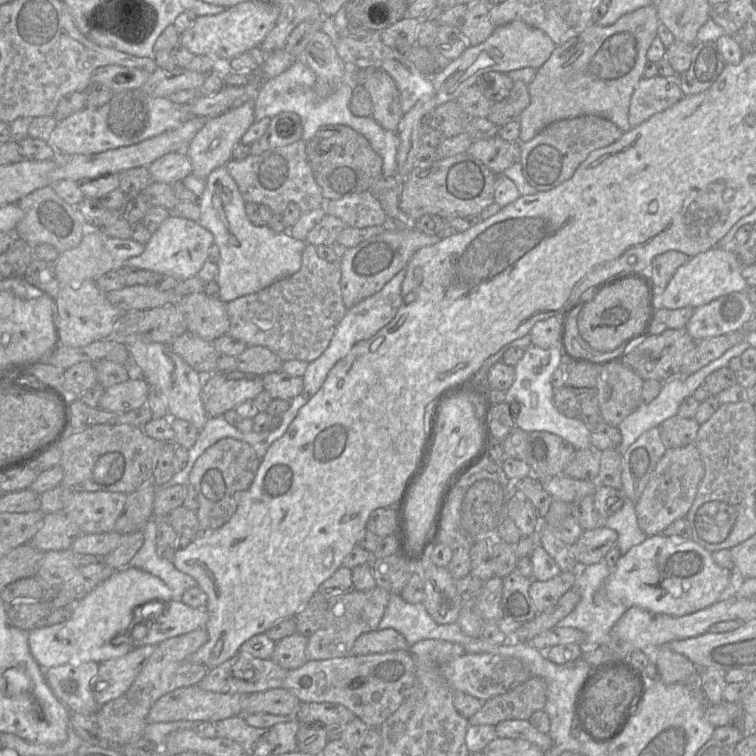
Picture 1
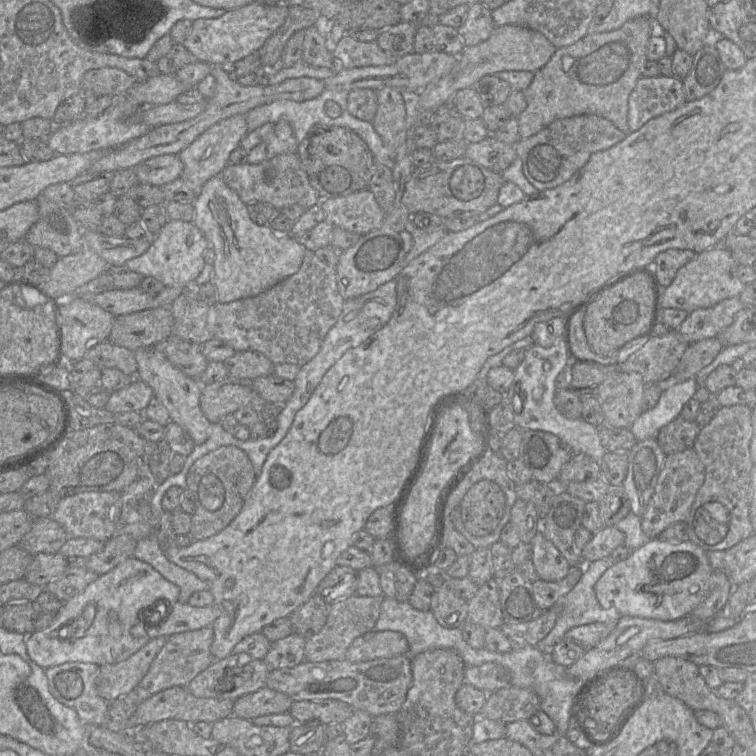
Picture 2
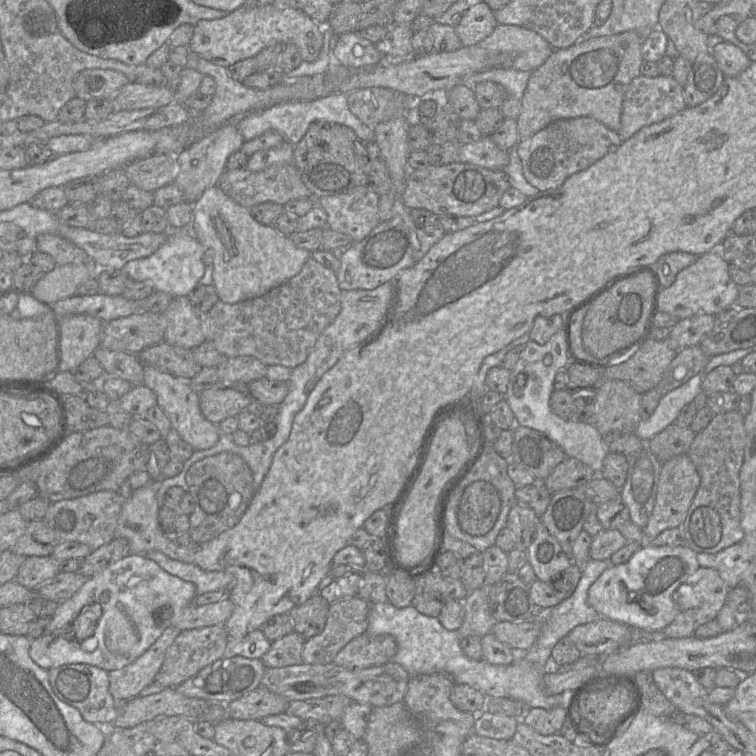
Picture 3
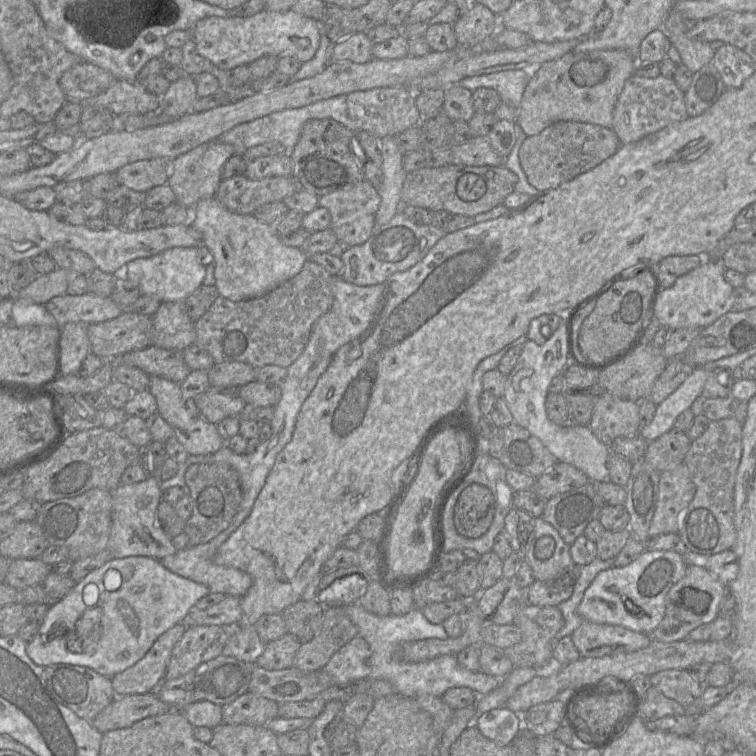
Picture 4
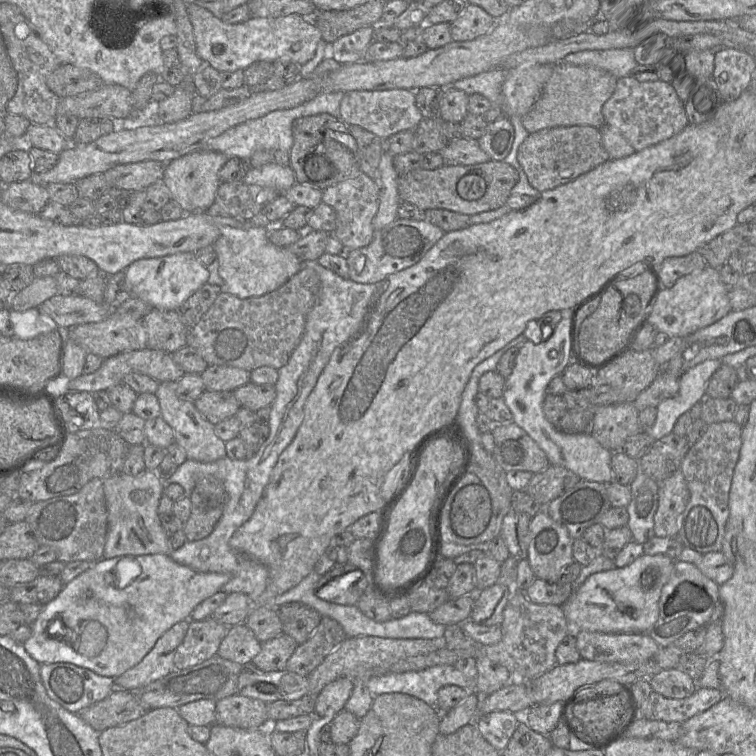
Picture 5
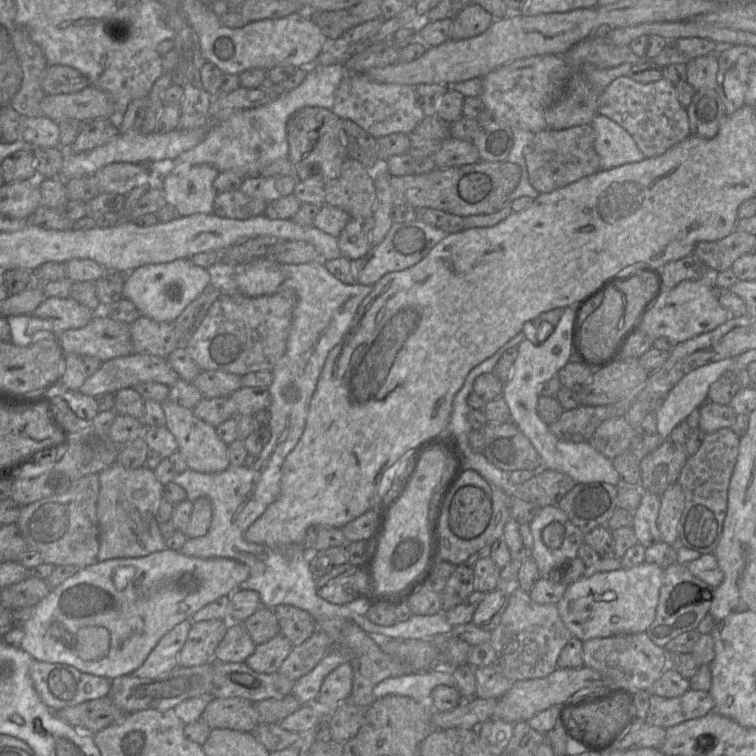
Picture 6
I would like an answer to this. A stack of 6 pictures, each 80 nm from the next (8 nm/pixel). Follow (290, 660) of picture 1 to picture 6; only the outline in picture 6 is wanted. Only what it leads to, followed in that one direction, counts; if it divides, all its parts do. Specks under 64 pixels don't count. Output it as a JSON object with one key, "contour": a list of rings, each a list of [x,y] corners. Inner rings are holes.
{"contour":[[[279,633],[271,640],[256,645],[245,663],[255,672],[271,674],[279,670],[293,647],[290,640]]]}

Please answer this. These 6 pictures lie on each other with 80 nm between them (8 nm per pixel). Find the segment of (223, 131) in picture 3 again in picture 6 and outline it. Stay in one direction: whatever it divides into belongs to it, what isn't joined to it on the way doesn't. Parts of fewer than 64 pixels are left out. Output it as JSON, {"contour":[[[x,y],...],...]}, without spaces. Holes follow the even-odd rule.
{"contour":[[[208,164],[194,165],[179,173],[165,170],[161,190],[166,204],[173,206],[181,217],[213,213],[217,194],[213,183],[218,173]]]}

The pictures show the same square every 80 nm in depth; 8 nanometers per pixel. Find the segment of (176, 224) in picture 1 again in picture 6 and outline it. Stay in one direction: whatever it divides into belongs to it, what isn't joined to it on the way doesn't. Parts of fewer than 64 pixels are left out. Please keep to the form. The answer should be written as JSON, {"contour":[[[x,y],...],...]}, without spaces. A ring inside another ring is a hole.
{"contour":[[[178,259],[168,263],[144,265],[127,273],[123,297],[133,302],[143,316],[160,322],[174,322],[209,284],[210,275],[205,268],[193,264],[190,259]]]}

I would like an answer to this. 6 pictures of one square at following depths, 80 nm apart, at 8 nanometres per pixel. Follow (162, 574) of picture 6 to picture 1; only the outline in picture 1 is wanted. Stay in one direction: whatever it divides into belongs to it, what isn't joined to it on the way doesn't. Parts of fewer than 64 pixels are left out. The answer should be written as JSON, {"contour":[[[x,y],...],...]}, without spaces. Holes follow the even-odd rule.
{"contour":[[[134,567],[115,570],[88,595],[73,603],[69,620],[28,632],[30,652],[44,670],[64,664],[89,661],[101,663],[120,658],[136,647],[130,642],[113,645],[111,639],[126,636],[126,630],[134,618],[134,610],[141,607],[142,614],[146,611],[144,607],[154,606],[156,601],[169,602],[171,598],[171,590],[160,578]],[[63,628],[67,628],[68,638],[59,638],[59,631]]]}

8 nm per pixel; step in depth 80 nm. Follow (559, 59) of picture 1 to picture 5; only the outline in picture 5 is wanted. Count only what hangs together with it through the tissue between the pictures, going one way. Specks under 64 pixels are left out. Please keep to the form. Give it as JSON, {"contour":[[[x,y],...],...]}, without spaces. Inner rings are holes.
{"contour":[[[557,63],[534,106],[522,117],[522,124],[530,134],[559,126],[587,125],[599,129],[605,124],[602,107],[612,96],[616,83],[617,78],[603,69]]]}

